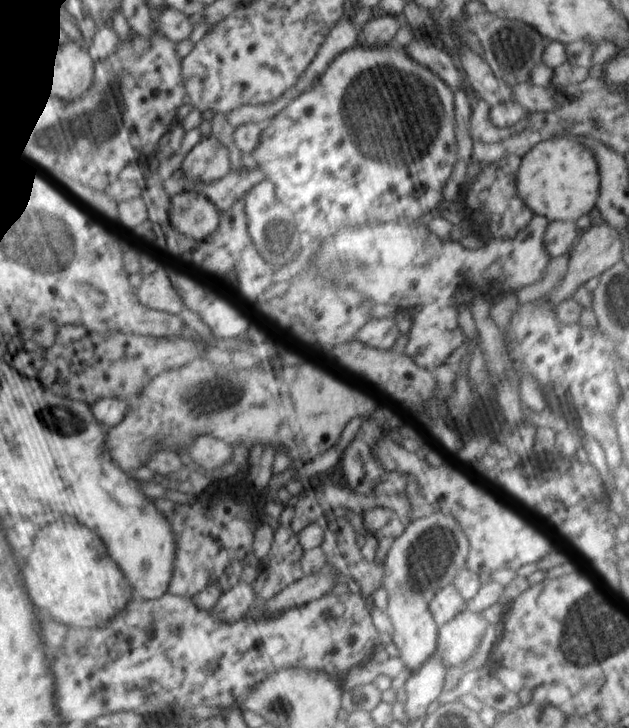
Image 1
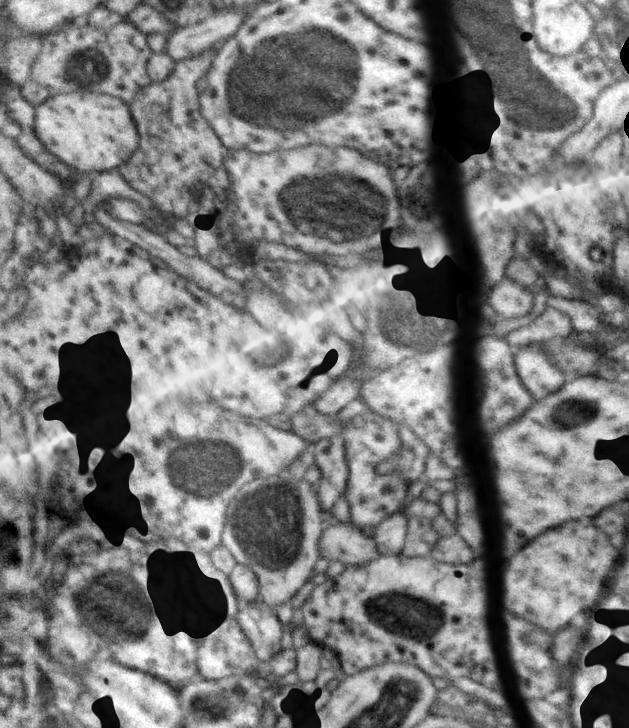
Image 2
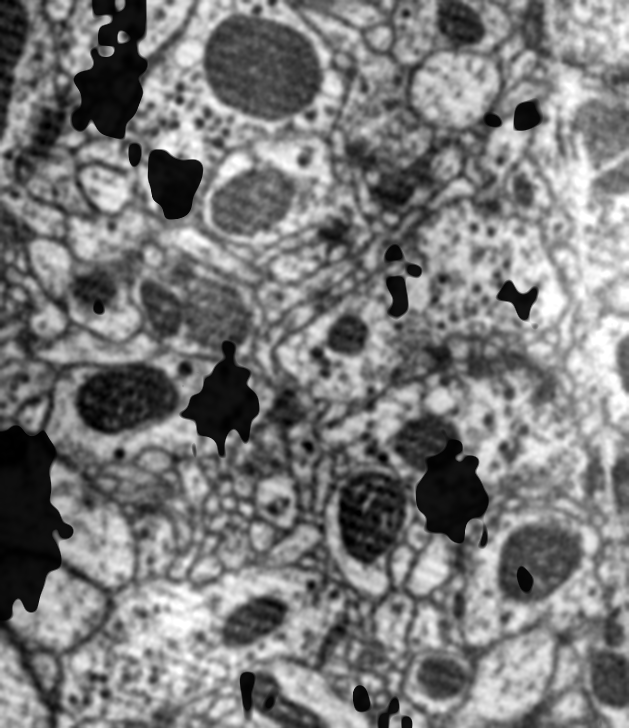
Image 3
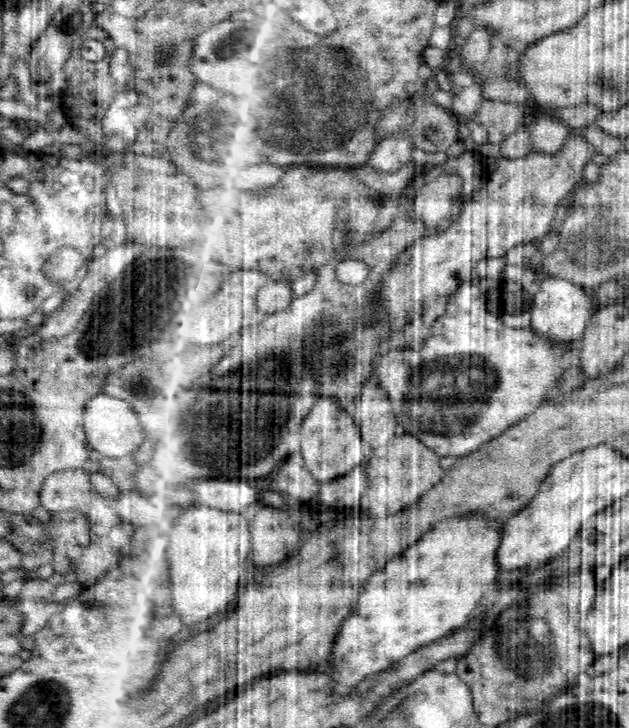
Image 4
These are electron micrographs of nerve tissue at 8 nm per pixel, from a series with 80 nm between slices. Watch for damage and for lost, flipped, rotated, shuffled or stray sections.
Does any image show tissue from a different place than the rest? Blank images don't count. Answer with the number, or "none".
4

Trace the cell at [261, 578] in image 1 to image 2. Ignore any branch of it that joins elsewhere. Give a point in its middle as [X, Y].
[422, 540]

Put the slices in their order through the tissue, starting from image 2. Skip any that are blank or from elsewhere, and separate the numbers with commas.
2, 3, 1

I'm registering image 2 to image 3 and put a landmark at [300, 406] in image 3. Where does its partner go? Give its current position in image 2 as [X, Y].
[338, 410]

